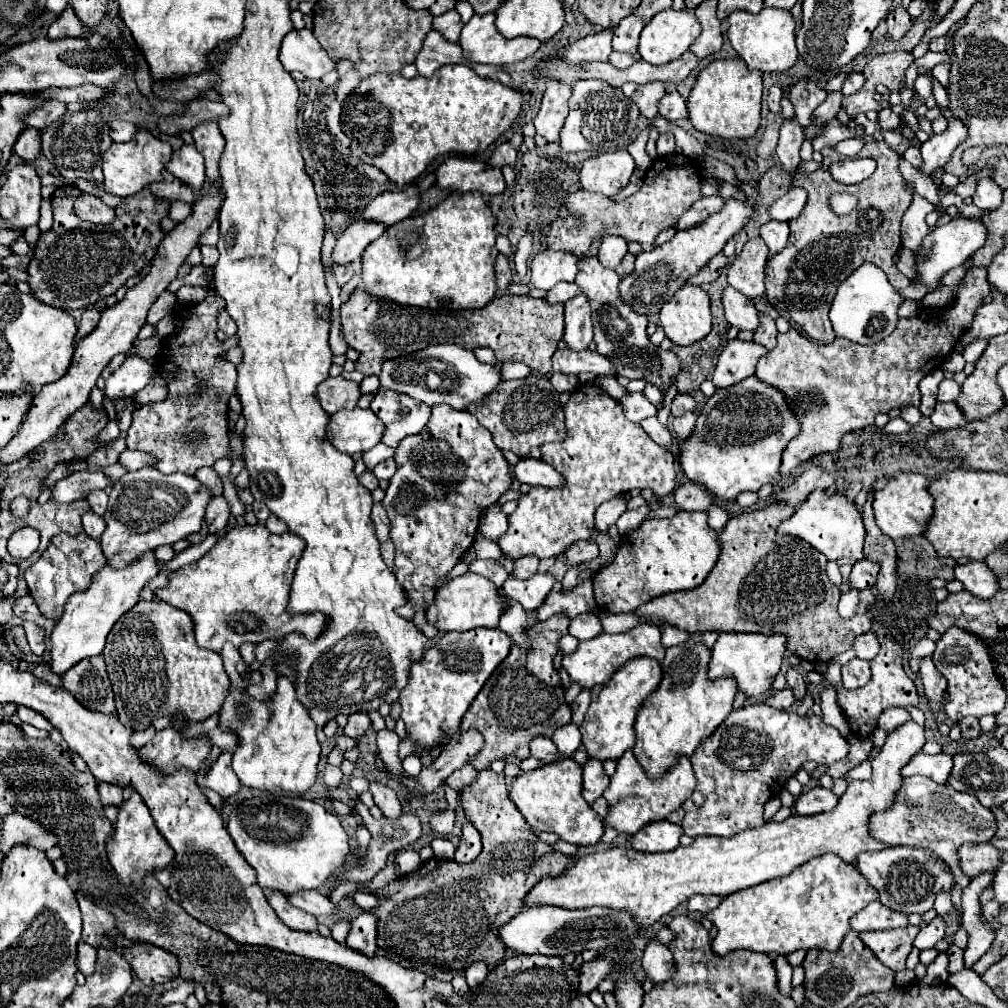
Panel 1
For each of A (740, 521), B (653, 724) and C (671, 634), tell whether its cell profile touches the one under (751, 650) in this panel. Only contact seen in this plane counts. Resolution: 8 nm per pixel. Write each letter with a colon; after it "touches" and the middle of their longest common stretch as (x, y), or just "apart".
A: touches (759, 633)
B: touches (722, 677)
C: apart

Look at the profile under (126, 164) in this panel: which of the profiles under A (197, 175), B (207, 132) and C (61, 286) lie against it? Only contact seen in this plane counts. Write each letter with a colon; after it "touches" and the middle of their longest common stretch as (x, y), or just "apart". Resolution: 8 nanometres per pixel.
A: touches (169, 160)
B: apart
C: touches (135, 194)

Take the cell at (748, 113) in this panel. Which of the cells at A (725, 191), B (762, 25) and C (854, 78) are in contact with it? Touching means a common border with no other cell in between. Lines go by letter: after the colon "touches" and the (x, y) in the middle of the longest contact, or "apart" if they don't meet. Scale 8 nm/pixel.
A: apart
B: touches (749, 67)
C: apart

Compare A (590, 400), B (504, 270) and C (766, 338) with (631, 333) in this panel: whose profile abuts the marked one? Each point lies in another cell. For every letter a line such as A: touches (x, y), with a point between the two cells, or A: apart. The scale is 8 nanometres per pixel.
A: apart
B: apart
C: apart

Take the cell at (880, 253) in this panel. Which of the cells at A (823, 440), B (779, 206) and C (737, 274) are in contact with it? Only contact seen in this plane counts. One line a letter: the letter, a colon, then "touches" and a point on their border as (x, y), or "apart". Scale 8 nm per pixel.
A: touches (798, 330)
B: touches (805, 202)
C: touches (764, 275)

